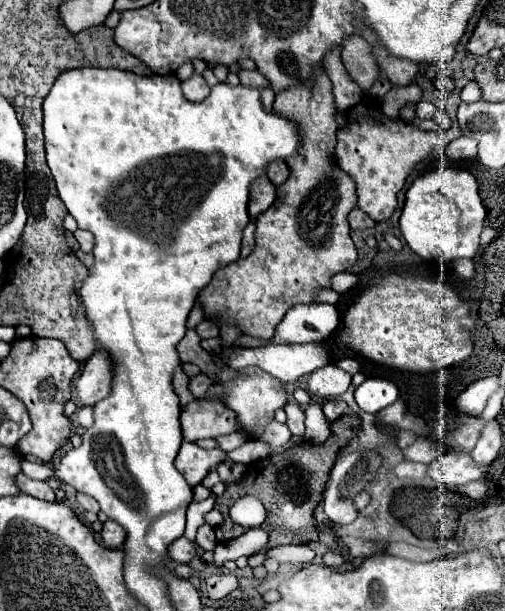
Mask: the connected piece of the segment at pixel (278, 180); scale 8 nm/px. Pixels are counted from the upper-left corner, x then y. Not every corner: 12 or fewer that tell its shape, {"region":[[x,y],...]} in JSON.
{"region":[[282,160],[268,166],[268,178],[280,186],[288,176],[288,166]]}

